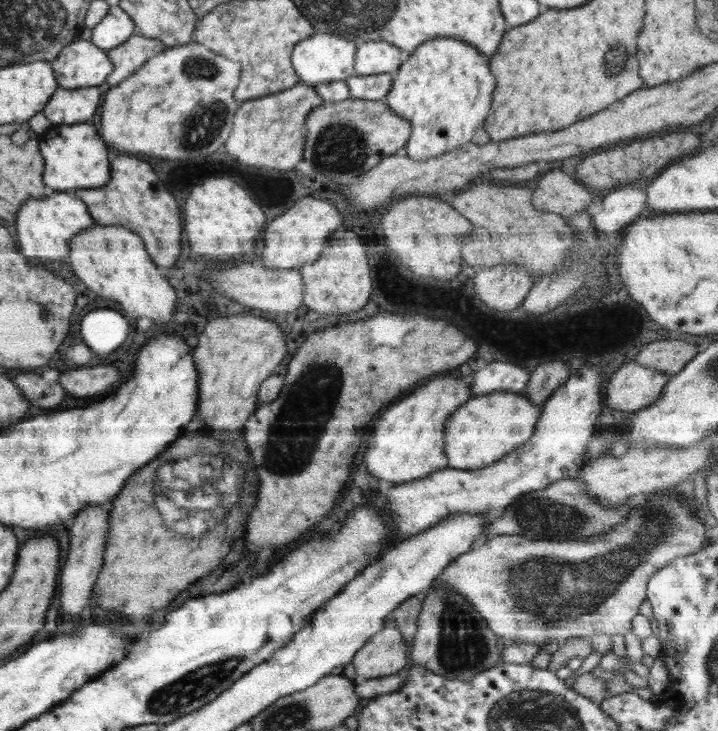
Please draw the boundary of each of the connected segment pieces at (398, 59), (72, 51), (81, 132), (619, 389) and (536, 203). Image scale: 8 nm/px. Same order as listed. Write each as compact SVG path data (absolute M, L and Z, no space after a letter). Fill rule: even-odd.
M372 40L357 47L353 69L356 76L391 73L402 66L406 57L402 49L390 42Z
M86 35L66 45L50 63L56 81L65 89L98 87L114 68L107 51L90 42Z
M92 124L74 126L50 126L40 140L40 152L44 156L44 184L50 190L74 192L76 189L90 189L90 186L104 186L110 180L110 162L106 156L106 146L100 140Z
M636 362L620 366L603 384L606 406L629 412L640 410L658 401L671 376L638 366Z
M560 170L545 174L533 190L532 204L536 210L560 214L565 218L594 209L590 192L573 174Z

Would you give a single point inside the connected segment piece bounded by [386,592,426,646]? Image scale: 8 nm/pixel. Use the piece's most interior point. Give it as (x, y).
(405, 617)

